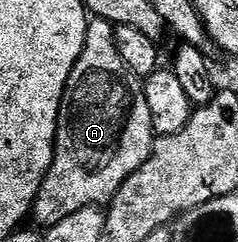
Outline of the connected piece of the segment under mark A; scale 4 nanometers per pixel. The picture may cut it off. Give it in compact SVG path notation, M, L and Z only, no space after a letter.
M90 19L83 54L79 62L75 62L69 87L65 89L63 115L57 129L57 149L37 200L33 203L32 219L37 219L44 226L52 226L63 222L63 218L71 218L71 214L79 214L79 210L84 208L108 205L119 186L123 186L123 182L127 182L127 178L131 178L131 174L147 162L154 139L151 106L147 106L142 77L136 76L127 62L123 62L117 49L114 25L106 20Z

